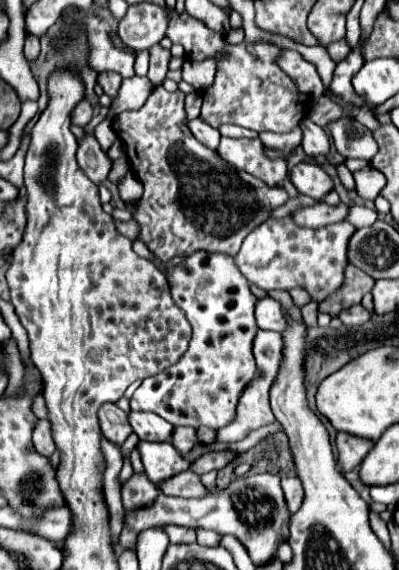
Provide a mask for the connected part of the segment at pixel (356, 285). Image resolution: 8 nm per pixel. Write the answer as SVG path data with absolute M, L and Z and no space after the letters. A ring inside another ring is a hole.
M347 265L345 269L345 283L341 287L341 291L337 291L337 295L333 295L331 299L325 299L319 303L319 311L327 313L331 317L337 317L343 309L351 307L351 305L359 305L363 295L369 293L373 289L375 281L361 271L359 267Z

